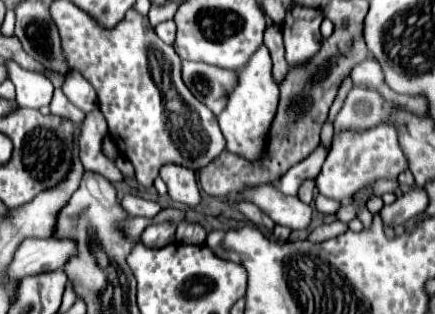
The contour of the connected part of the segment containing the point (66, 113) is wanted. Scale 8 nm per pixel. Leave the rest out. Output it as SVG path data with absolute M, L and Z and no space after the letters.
M55 89L53 99L51 99L51 103L49 103L49 109L51 109L51 113L61 115L61 117L71 117L73 121L83 121L83 117L85 117L85 113L83 113L81 109L77 109L75 105L71 105L71 103L67 101L67 97L63 95L61 89Z

